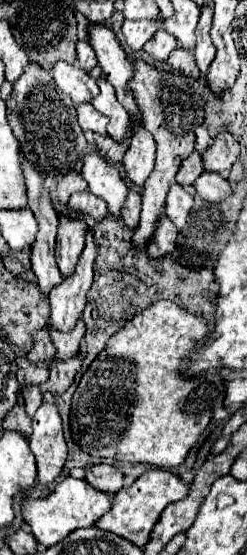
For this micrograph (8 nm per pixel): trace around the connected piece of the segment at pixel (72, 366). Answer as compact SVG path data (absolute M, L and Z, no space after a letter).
M79 351L75 357L67 361L57 357L49 361L49 379L41 385L41 391L51 391L61 395L73 383L73 377L81 369L81 363L83 363L83 351Z

